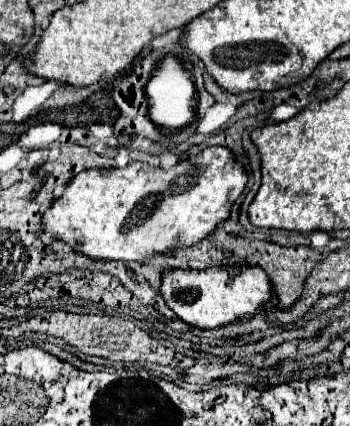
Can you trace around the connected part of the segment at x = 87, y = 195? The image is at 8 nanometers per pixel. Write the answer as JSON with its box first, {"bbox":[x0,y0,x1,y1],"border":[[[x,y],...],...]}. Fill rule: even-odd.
{"bbox":[37,146,247,262],"border":[[[211,146],[211,148],[205,148],[199,156],[189,156],[189,160],[183,160],[179,162],[177,166],[173,166],[171,170],[161,170],[161,168],[151,168],[149,164],[145,162],[133,162],[129,164],[127,168],[91,168],[91,170],[83,170],[79,172],[77,176],[73,176],[69,182],[67,182],[67,188],[65,188],[65,194],[61,198],[57,198],[51,208],[41,216],[41,234],[37,232],[37,236],[43,240],[43,244],[53,244],[55,240],[61,240],[69,246],[75,244],[75,250],[91,260],[121,260],[121,262],[143,262],[147,256],[151,254],[167,254],[167,251],[175,250],[175,248],[181,248],[181,246],[195,246],[199,244],[205,236],[209,236],[221,222],[225,222],[231,214],[231,206],[235,202],[235,196],[239,196],[239,192],[243,192],[247,184],[247,174],[245,170],[235,162],[235,156],[225,148],[225,146]]]}

